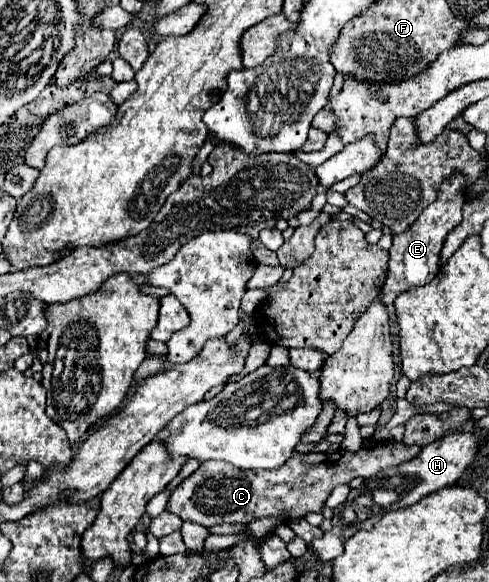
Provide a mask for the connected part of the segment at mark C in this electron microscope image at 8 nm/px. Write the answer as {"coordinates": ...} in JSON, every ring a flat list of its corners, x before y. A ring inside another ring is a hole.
{"coordinates":[[392,443,388,447,380,447,380,445,376,445,372,449,362,447,358,453,350,453,346,449,338,449,330,455,328,453,294,453,286,461,286,465,282,465,280,469,274,469,274,471,244,471,234,465,226,465,222,461,206,461,206,465,200,465,188,479,184,479,174,489,174,493,168,499,166,511,178,515,182,521,192,521,202,527,220,525,220,523,248,523,258,517,286,517,286,515,290,515,290,519,298,519,298,517,304,517,306,513,320,511,336,485,350,483,354,477,366,477,366,479,374,477,382,469,388,469,388,467,394,467,402,461,412,459,414,455,418,455,418,451,420,451,420,447]]}

